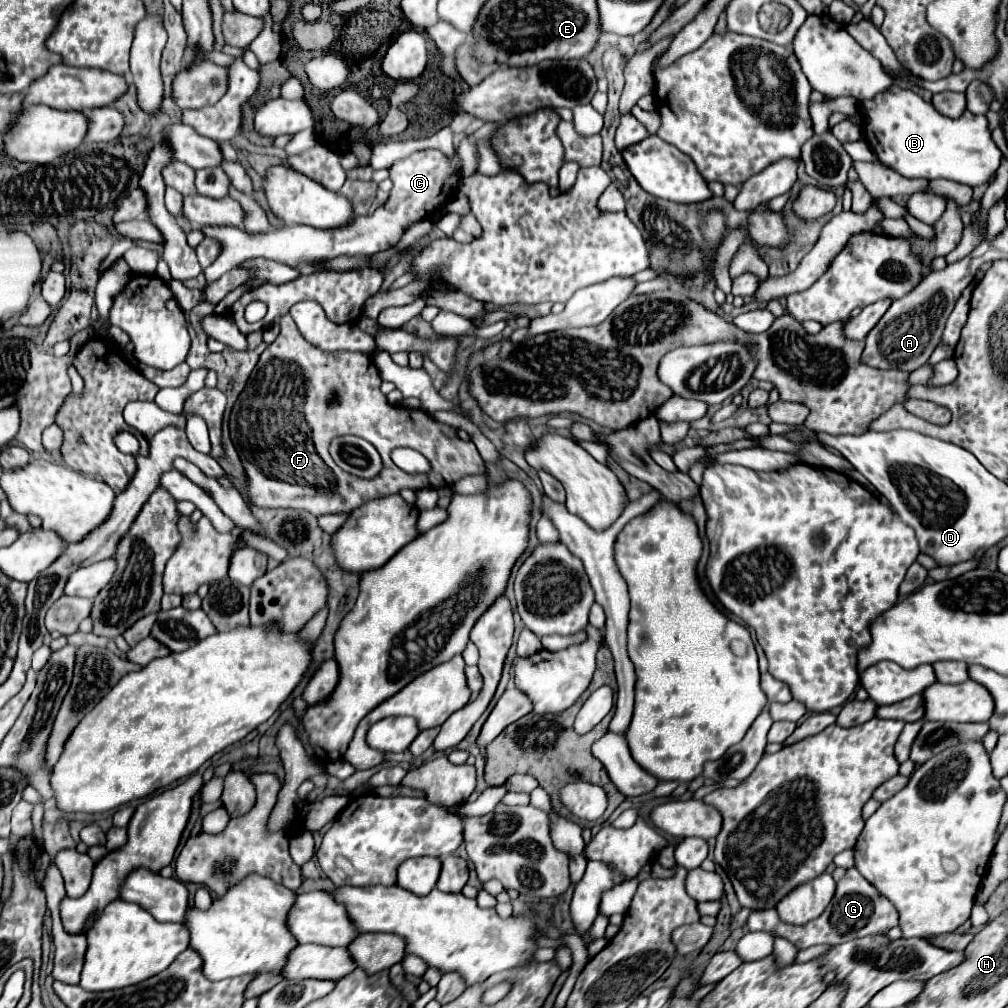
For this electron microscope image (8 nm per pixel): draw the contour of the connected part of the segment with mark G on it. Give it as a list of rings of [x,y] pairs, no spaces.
[[[854,867],[848,869],[844,879],[838,883],[836,895],[830,901],[830,905],[826,907],[826,911],[810,923],[800,925],[800,927],[786,925],[776,915],[776,909],[756,911],[746,921],[746,927],[750,931],[766,931],[772,937],[784,937],[790,943],[794,943],[798,949],[808,949],[818,943],[840,945],[840,943],[854,941],[854,939],[860,939],[866,935],[884,935],[888,929],[896,927],[896,925],[898,925],[898,911],[894,909],[894,905],[886,897],[878,895],[878,891],[874,891],[874,887],[870,887],[870,883],[866,883],[866,879],[862,879],[862,875],[858,875],[858,871],[854,871]]]

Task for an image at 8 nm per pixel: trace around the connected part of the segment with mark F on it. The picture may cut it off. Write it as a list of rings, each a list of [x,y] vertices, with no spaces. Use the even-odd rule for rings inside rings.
[[[284,315],[280,321],[280,335],[268,349],[262,353],[256,369],[246,383],[246,389],[238,397],[230,416],[230,431],[236,447],[240,449],[242,463],[248,471],[250,485],[248,493],[256,505],[262,507],[290,507],[290,509],[306,509],[312,515],[328,515],[328,513],[352,513],[362,507],[366,501],[380,499],[384,495],[398,495],[402,489],[442,489],[452,487],[466,475],[484,473],[486,465],[472,441],[462,441],[458,437],[458,429],[446,423],[432,419],[422,409],[410,409],[392,405],[386,395],[380,391],[380,373],[372,359],[362,353],[346,353],[346,355],[326,355],[318,351],[312,343],[308,343],[298,331],[296,323],[290,315]],[[330,395],[336,395],[336,405],[328,405]],[[340,435],[358,435],[368,439],[382,455],[384,469],[374,479],[354,479],[354,475],[342,471],[334,459],[330,457],[330,443]],[[396,447],[412,447],[426,455],[432,465],[432,471],[426,477],[402,477],[402,469],[396,467],[390,453]]]

